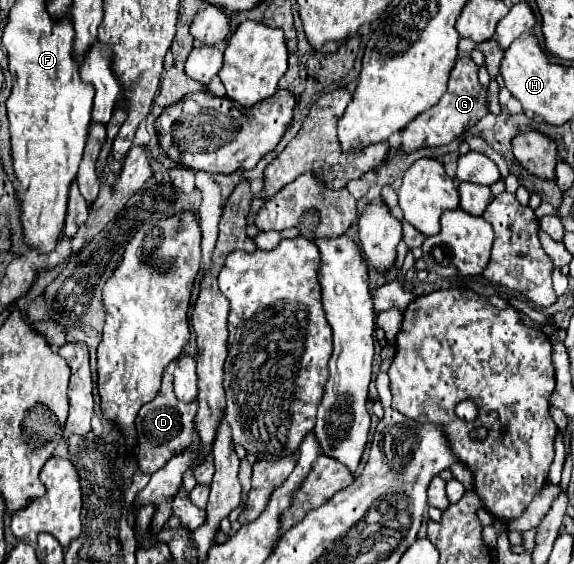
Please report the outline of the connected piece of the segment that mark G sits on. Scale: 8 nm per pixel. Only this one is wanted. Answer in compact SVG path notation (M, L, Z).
M460 57L450 73L448 91L444 97L428 111L420 113L404 131L402 131L402 153L414 153L426 147L442 147L452 143L466 127L474 127L484 115L488 113L486 107L486 89L478 83L478 65L470 57Z

